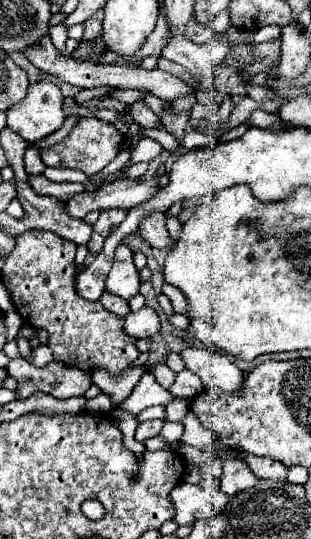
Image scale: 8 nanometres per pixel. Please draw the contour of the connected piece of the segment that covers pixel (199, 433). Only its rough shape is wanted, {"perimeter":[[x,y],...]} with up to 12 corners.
{"perimeter":[[184,416],[182,442],[204,448],[216,440],[196,416]]}

